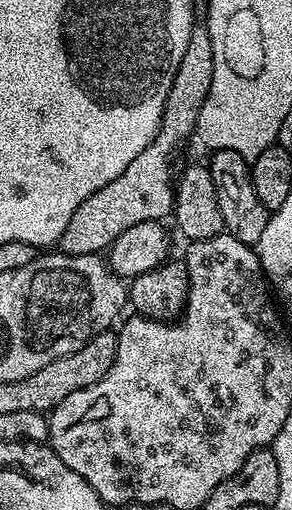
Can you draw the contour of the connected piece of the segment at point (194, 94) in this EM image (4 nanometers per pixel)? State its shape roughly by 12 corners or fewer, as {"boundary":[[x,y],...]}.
{"boundary":[[195,25],[155,139],[75,207],[67,255],[104,254],[172,214],[173,160],[210,94],[214,48]]}

